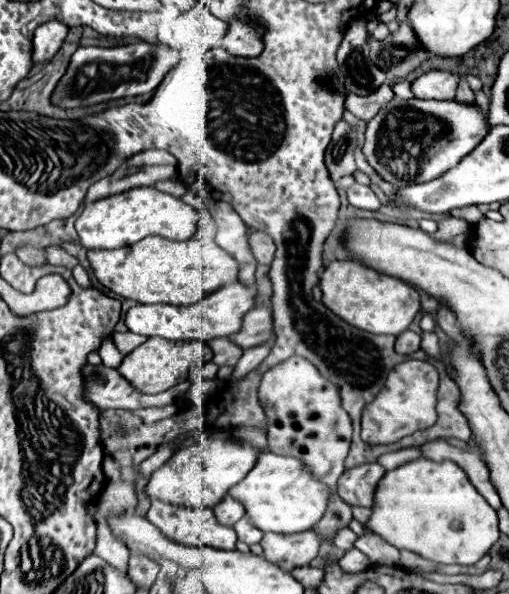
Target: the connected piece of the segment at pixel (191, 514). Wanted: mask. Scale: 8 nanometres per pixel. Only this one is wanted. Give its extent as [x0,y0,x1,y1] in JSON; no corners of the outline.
[146,501,236,549]

